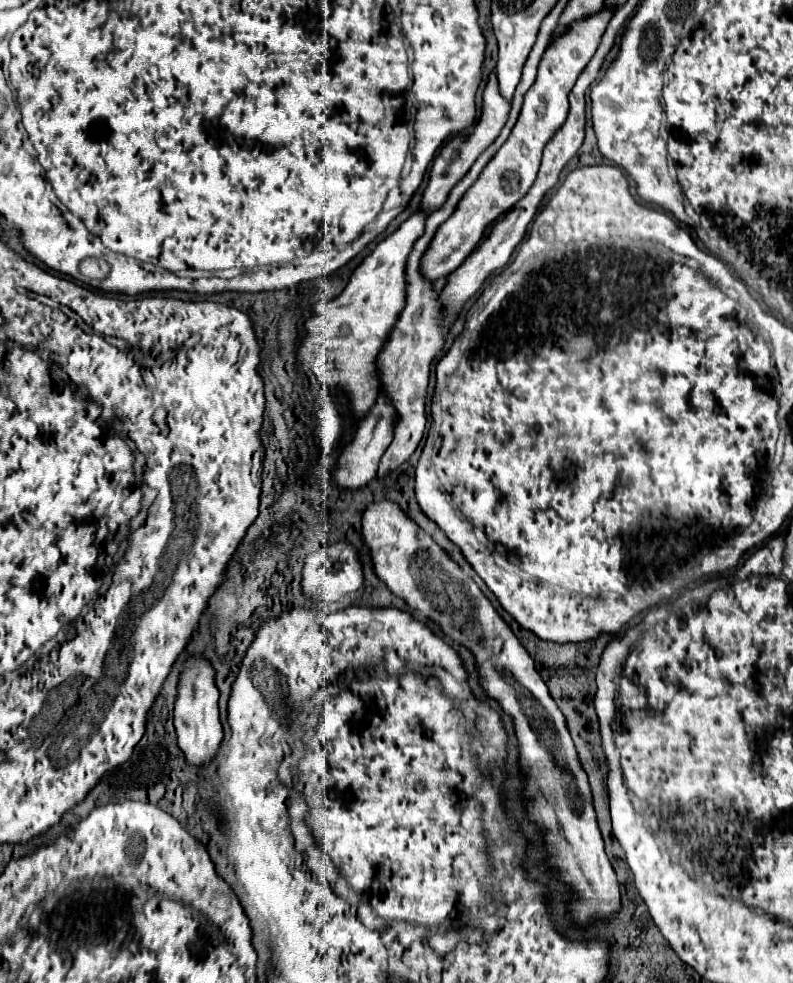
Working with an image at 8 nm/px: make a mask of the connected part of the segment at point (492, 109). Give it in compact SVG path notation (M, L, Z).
M492 73L490 75L490 81L488 81L488 87L484 91L484 105L482 105L482 117L480 121L476 123L474 127L474 133L470 135L458 135L454 137L442 151L440 155L436 157L434 165L432 165L432 171L430 171L430 181L424 189L424 197L422 197L422 209L426 215L430 215L432 211L440 209L444 199L448 199L448 191L452 191L452 187L468 173L468 169L472 167L472 163L478 159L478 155L482 151L486 151L494 141L496 137L500 135L506 119L508 119L508 111L510 111L510 103L506 99L500 97L498 89L496 89L496 75Z

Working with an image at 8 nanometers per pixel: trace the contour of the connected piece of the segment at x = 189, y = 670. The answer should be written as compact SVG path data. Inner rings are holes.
M190 659L184 667L174 707L174 727L178 733L178 747L184 751L188 763L204 767L216 757L224 733L218 719L218 689L214 685L214 669L204 659Z

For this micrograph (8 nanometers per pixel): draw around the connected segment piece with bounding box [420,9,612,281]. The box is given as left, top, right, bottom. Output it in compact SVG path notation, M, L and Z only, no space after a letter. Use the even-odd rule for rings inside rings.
M598 11L594 17L584 19L584 23L572 23L572 27L554 41L554 45L544 53L540 67L538 67L538 79L530 87L524 99L524 107L520 111L520 117L508 137L508 141L500 147L500 151L494 155L494 159L484 167L478 181L470 187L470 191L462 197L456 211L450 215L446 223L440 225L434 239L430 241L422 261L420 261L420 275L426 281L436 281L448 273L452 273L476 247L478 239L482 237L484 229L504 211L514 207L532 187L540 159L542 149L550 141L550 137L562 127L566 115L568 115L568 93L574 87L578 75L586 67L586 63L596 53L596 47L600 43L600 37L604 33L604 27L608 25L608 19L612 17L612 11Z

